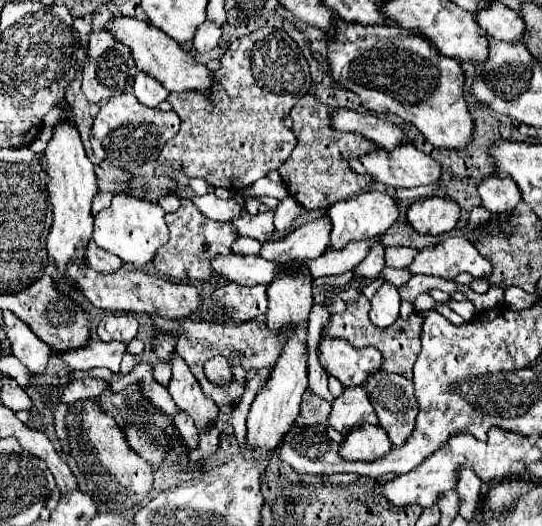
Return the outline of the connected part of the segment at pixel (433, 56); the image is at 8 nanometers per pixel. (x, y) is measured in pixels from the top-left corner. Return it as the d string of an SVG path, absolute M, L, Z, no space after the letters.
M335 19L335 29L337 31L331 37L329 53L327 53L333 79L341 83L345 89L357 93L361 103L367 109L377 113L389 111L399 115L403 121L413 123L425 135L425 139L435 147L463 149L467 147L467 143L471 143L473 119L463 97L465 73L457 59L441 55L427 37L409 33L407 29L401 29L395 25L363 27L359 23L347 23L347 21Z

